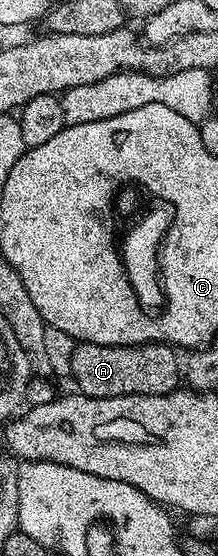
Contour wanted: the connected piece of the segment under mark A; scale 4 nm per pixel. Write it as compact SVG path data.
M161 340L146 346L108 346L83 342L74 348L71 356L71 378L77 381L76 389L89 398L115 396L159 396L170 394L183 382L183 366L177 362L178 351Z

